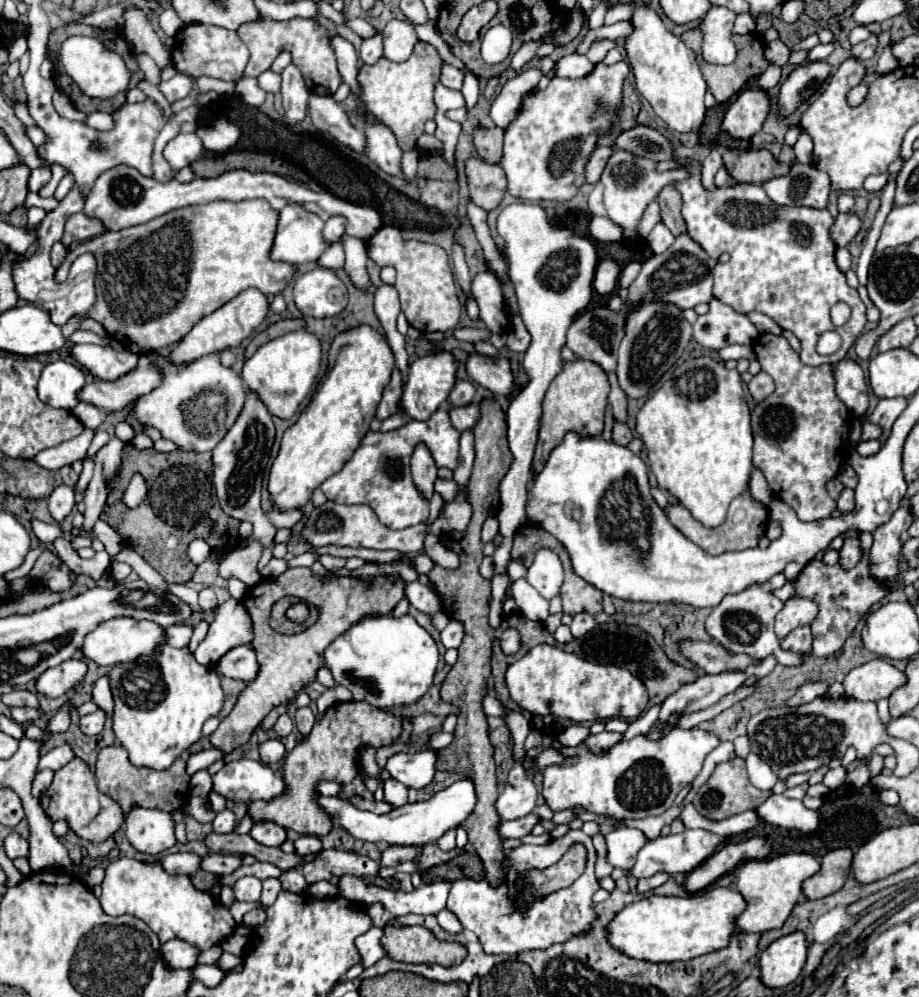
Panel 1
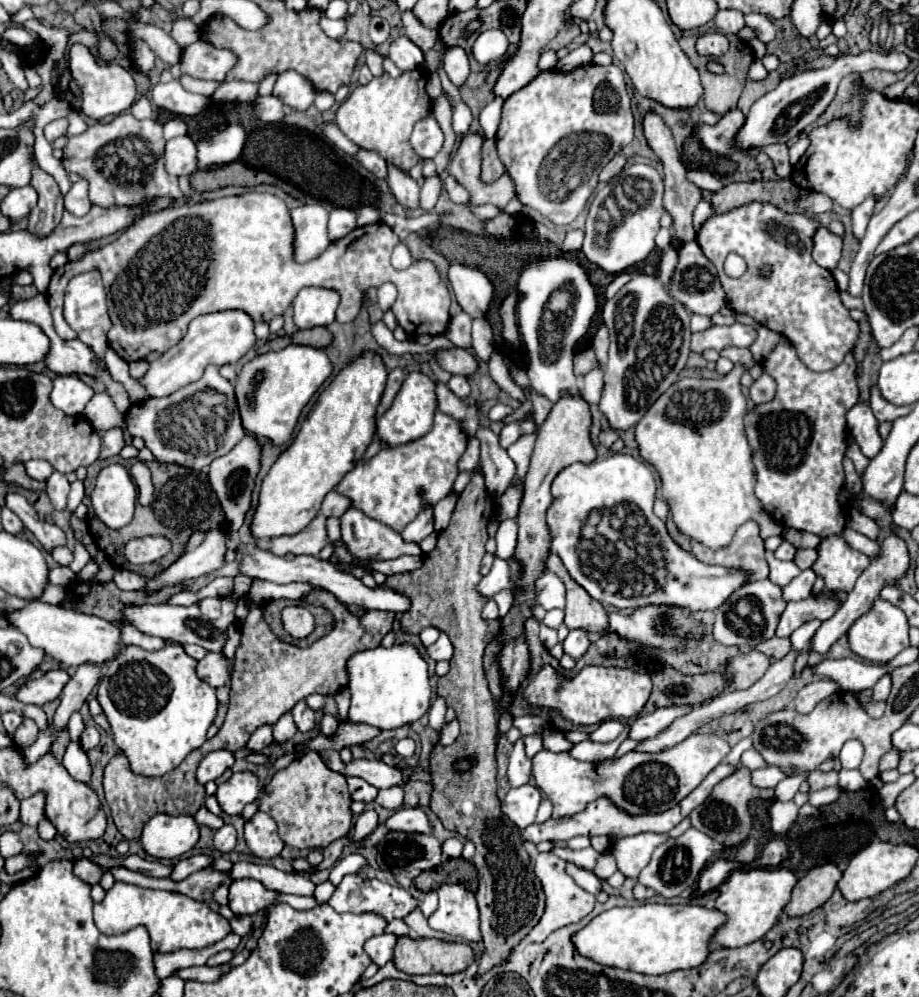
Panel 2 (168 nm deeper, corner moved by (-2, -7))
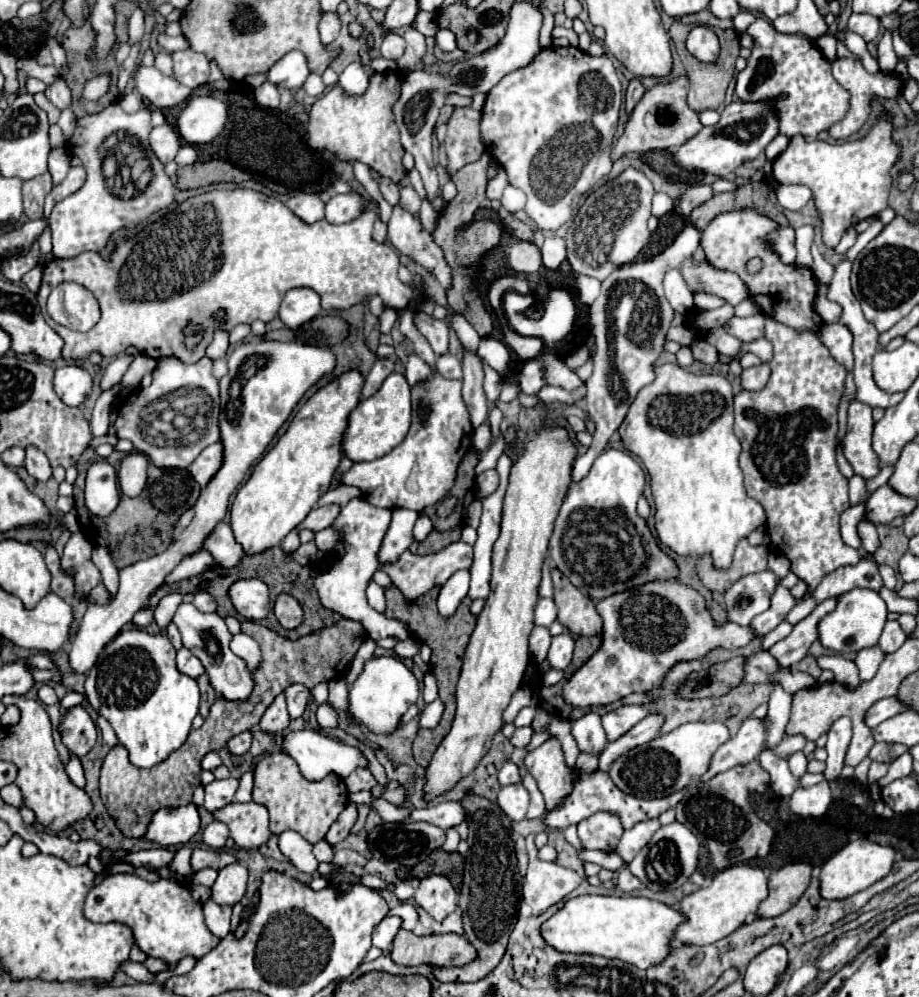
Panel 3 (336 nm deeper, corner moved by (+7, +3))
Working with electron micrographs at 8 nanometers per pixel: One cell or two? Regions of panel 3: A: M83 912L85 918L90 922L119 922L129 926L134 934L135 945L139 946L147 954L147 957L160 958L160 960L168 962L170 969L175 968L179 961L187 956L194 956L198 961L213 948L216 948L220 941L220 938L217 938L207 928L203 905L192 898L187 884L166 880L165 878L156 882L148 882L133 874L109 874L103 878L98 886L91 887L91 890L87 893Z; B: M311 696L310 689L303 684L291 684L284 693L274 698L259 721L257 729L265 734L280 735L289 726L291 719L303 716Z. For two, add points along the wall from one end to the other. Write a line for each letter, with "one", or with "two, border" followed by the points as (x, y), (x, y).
A: one
B: two, border (284, 693), (287, 713), (292, 718)

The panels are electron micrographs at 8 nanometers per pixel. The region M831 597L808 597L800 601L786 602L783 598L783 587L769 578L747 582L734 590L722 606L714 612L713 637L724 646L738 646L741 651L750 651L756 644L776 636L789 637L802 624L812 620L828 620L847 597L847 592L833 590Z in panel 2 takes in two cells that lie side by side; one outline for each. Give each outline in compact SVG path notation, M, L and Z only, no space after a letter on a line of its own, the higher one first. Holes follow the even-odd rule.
M769 578L747 582L734 590L728 600L714 612L713 637L724 646L738 646L743 652L750 651L756 644L775 636L776 627L786 606L783 587Z
M833 590L831 597L808 597L800 601L791 601L787 603L786 609L780 617L775 635L779 637L789 637L794 630L797 630L802 624L812 620L828 620L836 611L841 608L841 604L847 597L847 592L842 590Z

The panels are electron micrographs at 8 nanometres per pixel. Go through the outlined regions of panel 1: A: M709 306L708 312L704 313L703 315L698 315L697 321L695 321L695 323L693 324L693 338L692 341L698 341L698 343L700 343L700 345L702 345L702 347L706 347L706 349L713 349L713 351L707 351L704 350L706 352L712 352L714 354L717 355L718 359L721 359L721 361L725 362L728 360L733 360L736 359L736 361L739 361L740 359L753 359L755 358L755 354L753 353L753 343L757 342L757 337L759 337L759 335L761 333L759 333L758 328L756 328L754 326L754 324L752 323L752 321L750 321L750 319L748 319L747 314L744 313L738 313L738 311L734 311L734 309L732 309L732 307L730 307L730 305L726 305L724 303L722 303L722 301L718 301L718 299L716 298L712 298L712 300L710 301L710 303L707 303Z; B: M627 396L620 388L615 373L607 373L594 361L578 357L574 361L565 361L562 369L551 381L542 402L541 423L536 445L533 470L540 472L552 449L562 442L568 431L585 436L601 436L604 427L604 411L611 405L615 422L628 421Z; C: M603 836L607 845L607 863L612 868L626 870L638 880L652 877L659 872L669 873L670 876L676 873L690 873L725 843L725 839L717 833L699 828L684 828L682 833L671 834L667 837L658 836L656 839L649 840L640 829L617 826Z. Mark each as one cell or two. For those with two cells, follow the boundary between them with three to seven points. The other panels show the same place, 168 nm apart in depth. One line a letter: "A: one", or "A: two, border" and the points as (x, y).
A: two, border (752, 346), (739, 343), (728, 344), (715, 353)
B: two, border (608, 373), (610, 387), (607, 395), (608, 403)
C: two, border (648, 839), (637, 851), (635, 860), (628, 872)

